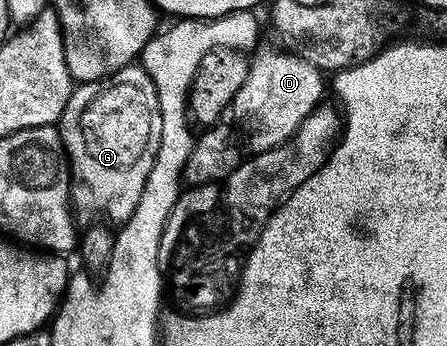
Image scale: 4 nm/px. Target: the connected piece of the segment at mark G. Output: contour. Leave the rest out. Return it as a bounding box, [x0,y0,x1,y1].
[58,64,162,224]

